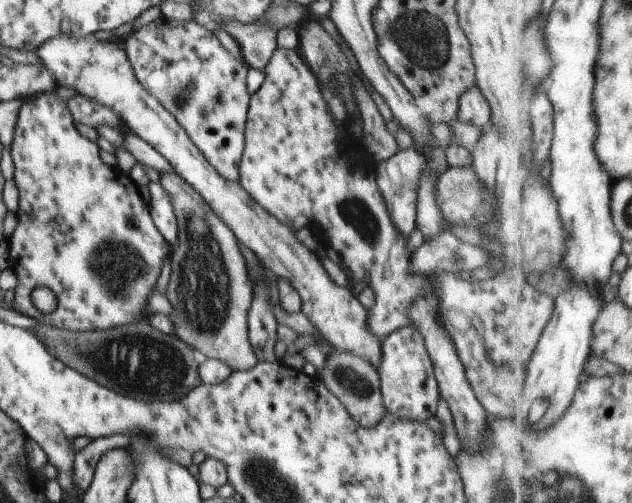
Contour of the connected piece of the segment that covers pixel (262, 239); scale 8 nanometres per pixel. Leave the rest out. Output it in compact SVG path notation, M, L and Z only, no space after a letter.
M60 34L47 39L41 43L34 53L42 60L44 67L51 73L57 87L70 87L76 94L87 97L94 104L104 105L120 119L124 129L135 133L153 147L170 164L171 169L176 172L200 197L208 204L214 215L220 219L230 231L236 236L238 243L246 246L259 261L276 277L286 279L298 293L301 308L300 312L312 323L317 333L332 347L339 352L348 352L359 358L370 362L376 369L381 362L381 340L378 340L369 327L366 326L366 312L352 294L348 286L339 286L336 282L328 279L328 274L316 259L316 255L304 245L298 243L294 233L284 227L282 223L276 223L272 215L268 217L266 211L260 211L253 199L244 191L244 188L236 182L229 182L221 177L212 167L206 158L201 155L200 150L190 141L182 126L160 105L160 102L150 95L139 83L133 74L131 63L126 57L120 42L101 42L92 37L75 38L66 34Z

